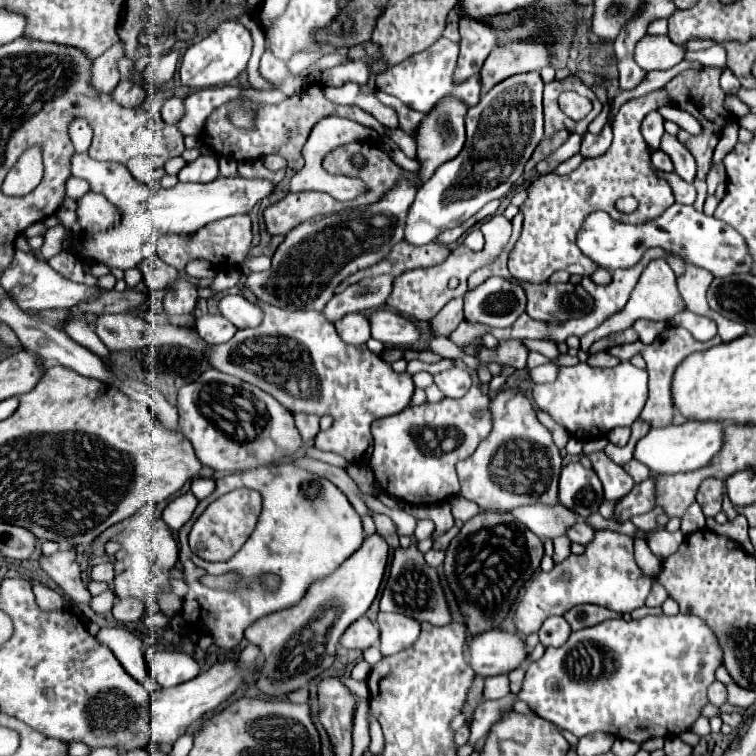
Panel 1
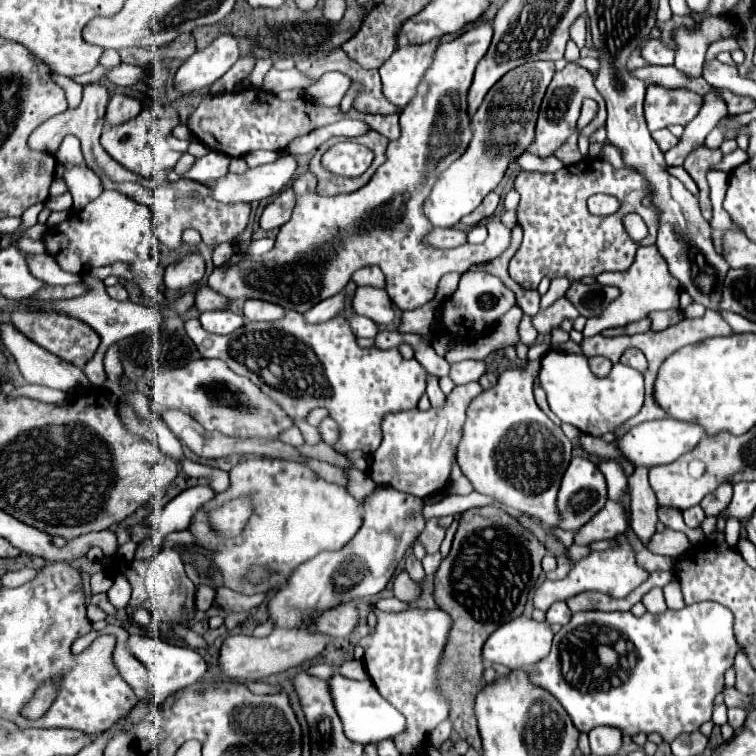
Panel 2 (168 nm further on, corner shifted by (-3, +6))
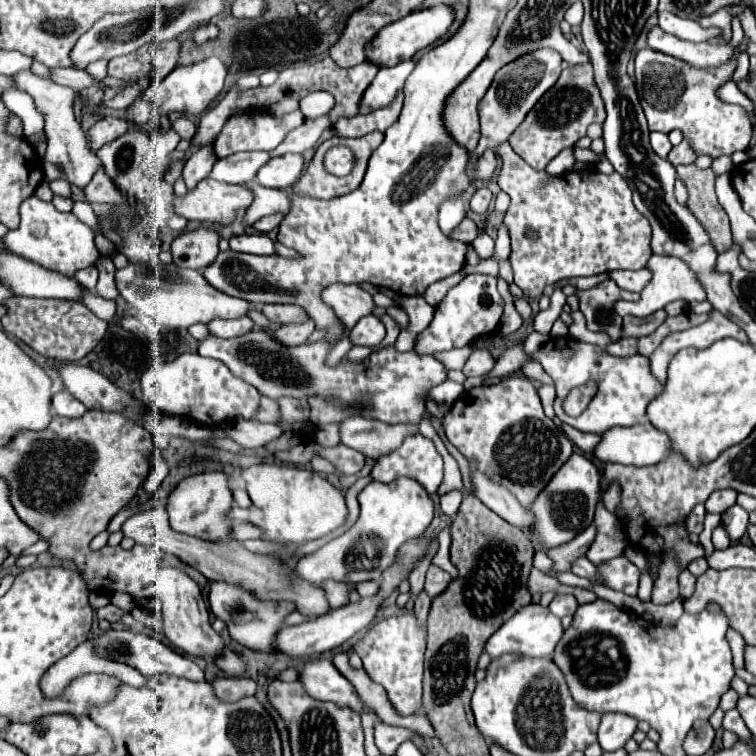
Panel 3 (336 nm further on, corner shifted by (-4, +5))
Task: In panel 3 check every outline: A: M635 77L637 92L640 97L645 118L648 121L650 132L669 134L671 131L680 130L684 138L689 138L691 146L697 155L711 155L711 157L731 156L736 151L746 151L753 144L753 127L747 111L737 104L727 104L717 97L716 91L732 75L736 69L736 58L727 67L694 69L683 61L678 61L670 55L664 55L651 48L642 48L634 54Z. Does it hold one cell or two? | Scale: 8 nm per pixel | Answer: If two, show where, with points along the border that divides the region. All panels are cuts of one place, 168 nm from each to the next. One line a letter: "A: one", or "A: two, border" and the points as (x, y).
A: one

